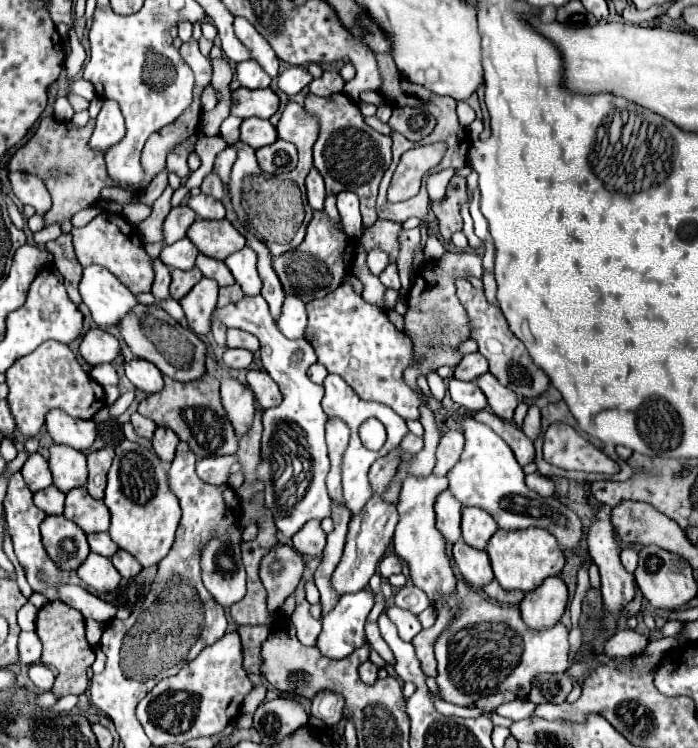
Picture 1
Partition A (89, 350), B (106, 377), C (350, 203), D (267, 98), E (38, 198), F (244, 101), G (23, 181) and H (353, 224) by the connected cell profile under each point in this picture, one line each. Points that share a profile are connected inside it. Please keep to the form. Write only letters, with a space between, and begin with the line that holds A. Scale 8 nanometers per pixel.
A
B
C H
D F
E G

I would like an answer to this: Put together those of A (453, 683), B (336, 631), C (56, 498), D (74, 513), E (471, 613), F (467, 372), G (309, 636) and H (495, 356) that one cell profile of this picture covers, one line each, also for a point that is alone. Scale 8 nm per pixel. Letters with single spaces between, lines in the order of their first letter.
A E
B
C
D
F
G
H

